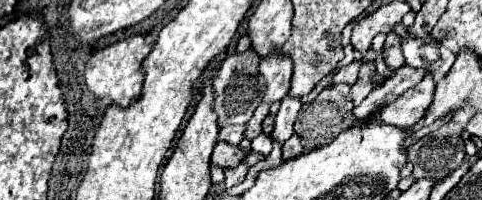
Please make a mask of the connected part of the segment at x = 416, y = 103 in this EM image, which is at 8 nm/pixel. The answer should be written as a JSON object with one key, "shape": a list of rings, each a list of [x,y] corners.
{"shape":[[[428,72],[416,88],[408,90],[394,104],[386,106],[380,112],[380,118],[384,122],[396,124],[400,128],[412,128],[418,120],[422,120],[426,116],[426,112],[434,100],[434,88],[436,88],[434,76],[432,76],[432,72]]]}

